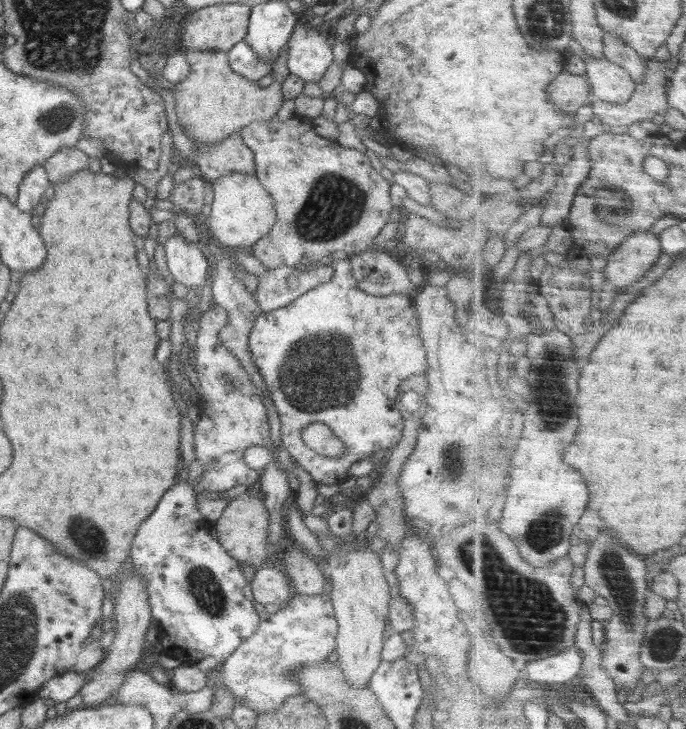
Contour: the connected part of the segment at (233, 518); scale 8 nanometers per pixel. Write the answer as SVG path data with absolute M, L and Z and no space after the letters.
M246 492L231 499L222 512L214 525L222 548L239 564L259 568L269 564L276 549L267 543L268 510L265 508L263 499L251 497Z

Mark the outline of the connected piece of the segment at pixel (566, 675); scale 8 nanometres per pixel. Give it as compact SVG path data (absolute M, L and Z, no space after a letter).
M571 646L560 655L544 660L529 662L524 674L525 679L543 684L577 681L584 666L584 655L580 647Z

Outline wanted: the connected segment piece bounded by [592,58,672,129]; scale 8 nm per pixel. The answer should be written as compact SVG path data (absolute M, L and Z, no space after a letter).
M647 59L646 80L637 85L636 92L633 97L625 103L611 103L597 99L592 105L595 116L600 117L604 124L614 129L617 126L630 126L634 122L649 124L652 118L656 118L658 114L665 115L670 109L669 103L669 87L670 79L666 76L668 65L664 61L656 59Z

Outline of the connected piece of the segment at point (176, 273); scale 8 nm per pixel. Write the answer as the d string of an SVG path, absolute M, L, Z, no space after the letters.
M177 234L168 238L163 246L173 279L187 287L191 294L201 292L209 265L204 254L190 240Z

